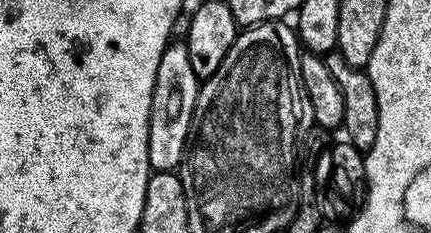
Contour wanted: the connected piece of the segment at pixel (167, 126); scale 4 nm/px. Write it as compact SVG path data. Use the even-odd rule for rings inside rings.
M173 41L162 52L162 60L158 60L158 72L152 93L148 125L148 164L153 171L175 171L184 161L184 152L188 149L196 117L196 98L200 95L201 85L201 79L194 76L187 45L183 41Z

